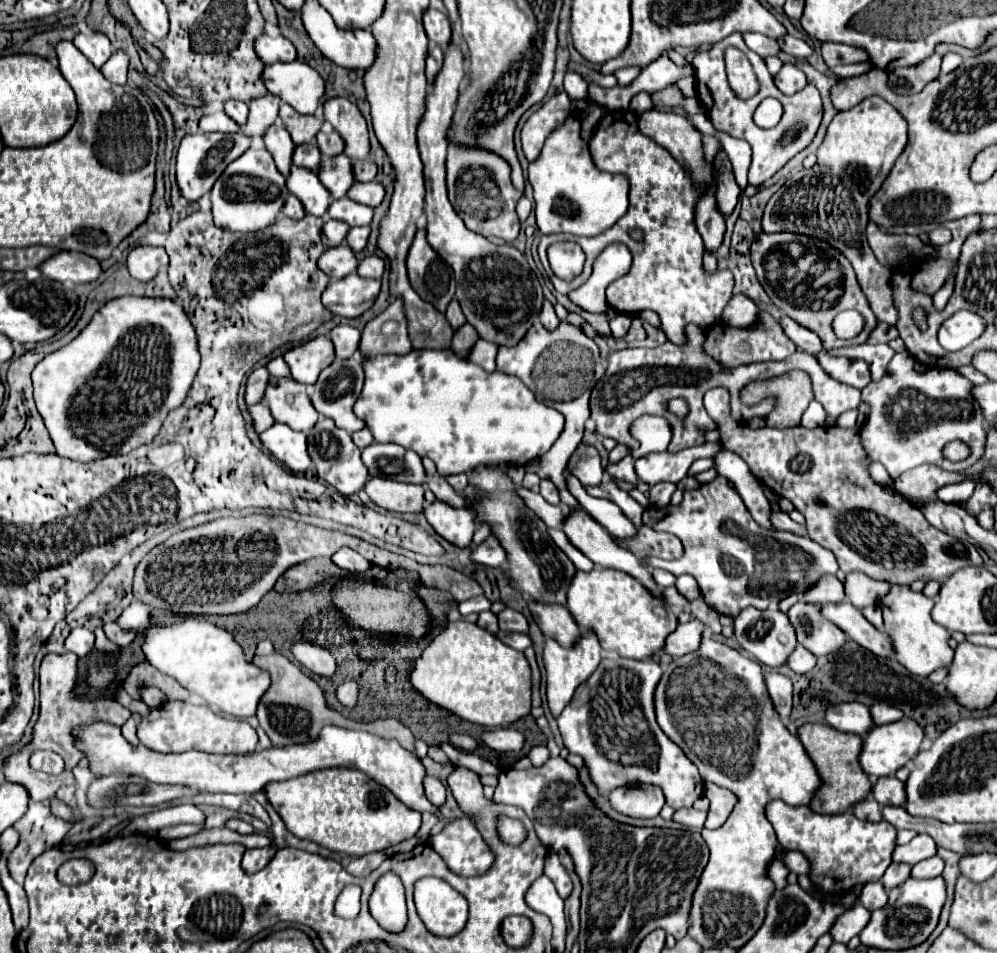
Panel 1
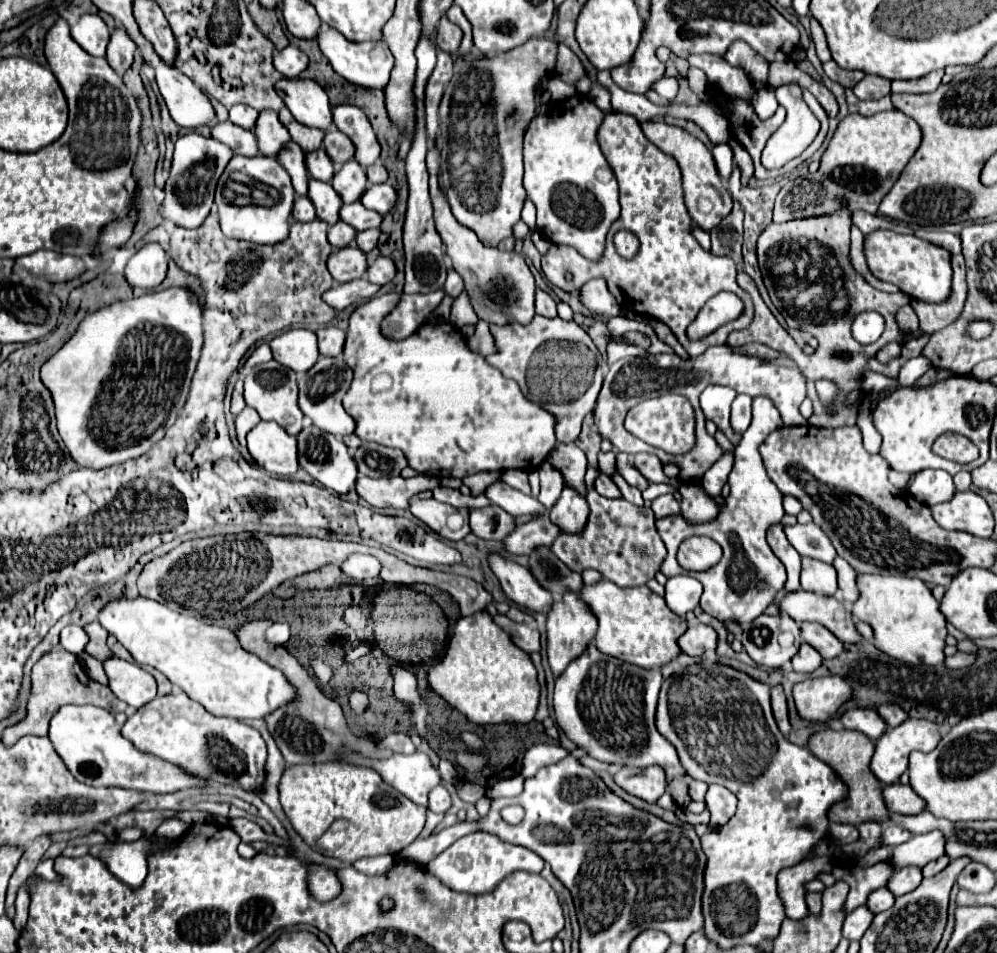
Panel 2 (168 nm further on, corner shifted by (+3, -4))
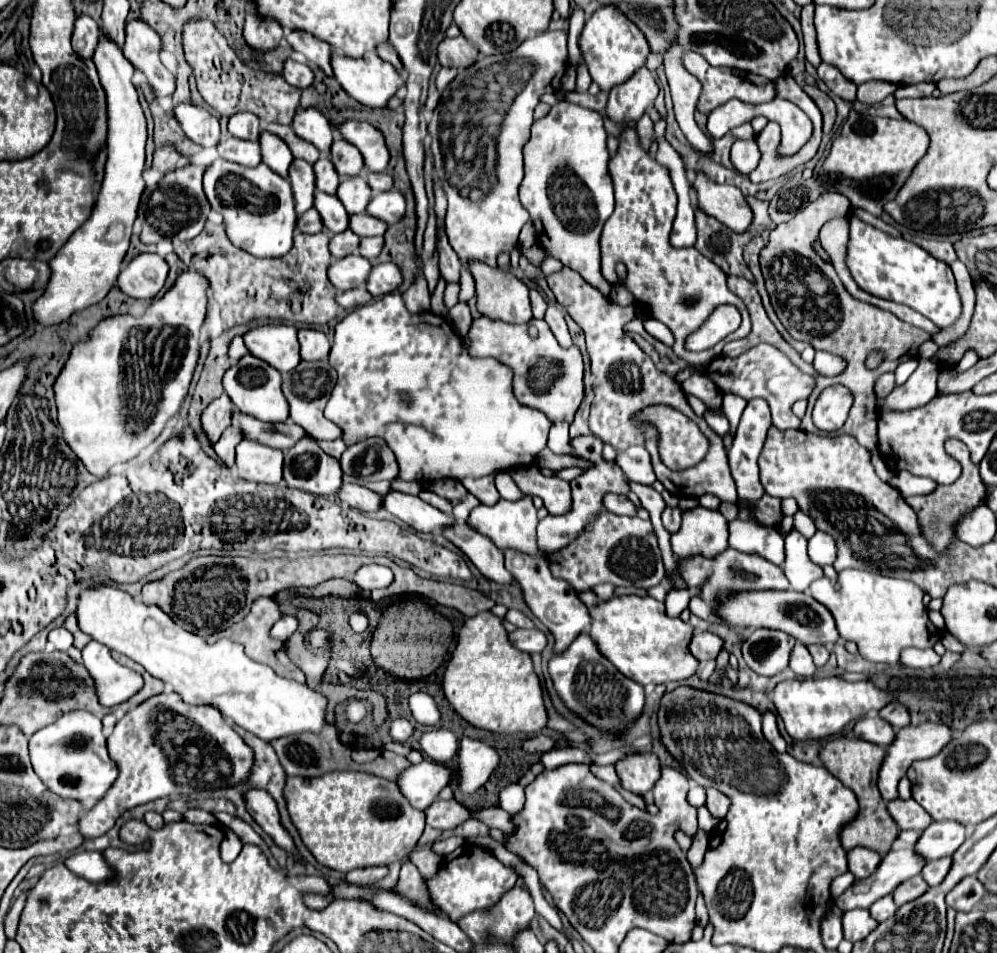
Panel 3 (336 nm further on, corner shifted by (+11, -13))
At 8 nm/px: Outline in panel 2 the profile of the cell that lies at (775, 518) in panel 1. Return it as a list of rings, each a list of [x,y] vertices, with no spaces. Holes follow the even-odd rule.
[[[816,523],[792,525],[792,527],[786,525],[784,533],[800,555],[806,555],[806,557],[812,557],[812,559],[818,559],[824,563],[834,561],[836,549],[834,549],[832,541],[828,541],[828,535]]]

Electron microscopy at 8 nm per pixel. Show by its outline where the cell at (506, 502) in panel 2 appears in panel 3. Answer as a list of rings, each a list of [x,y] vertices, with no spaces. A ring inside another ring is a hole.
[[[490,476],[490,478],[476,478],[476,480],[468,478],[468,480],[464,480],[462,484],[464,484],[464,488],[466,488],[472,496],[476,496],[476,498],[480,500],[480,504],[494,506],[494,504],[500,500],[500,494],[498,494],[496,488],[494,488],[494,476]]]

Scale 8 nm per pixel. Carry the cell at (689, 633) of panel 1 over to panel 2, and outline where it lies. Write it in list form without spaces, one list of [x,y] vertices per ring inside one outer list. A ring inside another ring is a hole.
[[[704,623],[690,625],[688,631],[680,637],[678,645],[680,645],[680,649],[686,655],[700,657],[704,651],[716,649],[716,645],[718,645],[718,633],[710,625],[704,625]]]

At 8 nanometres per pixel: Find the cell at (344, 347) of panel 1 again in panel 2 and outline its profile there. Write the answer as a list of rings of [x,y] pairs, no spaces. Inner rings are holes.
[[[322,327],[316,331],[318,335],[318,351],[326,357],[338,357],[344,347],[346,333],[338,327]]]

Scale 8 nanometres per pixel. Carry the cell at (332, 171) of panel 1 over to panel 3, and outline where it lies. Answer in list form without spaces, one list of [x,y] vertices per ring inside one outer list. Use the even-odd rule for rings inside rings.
[[[352,176],[340,182],[336,196],[340,198],[348,214],[360,214],[370,202],[370,186],[366,184],[364,176]]]

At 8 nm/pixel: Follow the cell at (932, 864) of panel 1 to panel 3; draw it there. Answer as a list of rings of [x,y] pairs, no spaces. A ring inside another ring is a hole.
[[[940,858],[940,860],[926,862],[922,870],[922,878],[928,882],[928,886],[938,886],[944,880],[944,876],[948,874],[950,864],[952,864],[952,858]]]

